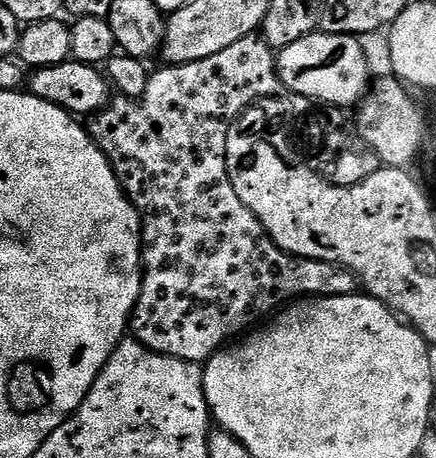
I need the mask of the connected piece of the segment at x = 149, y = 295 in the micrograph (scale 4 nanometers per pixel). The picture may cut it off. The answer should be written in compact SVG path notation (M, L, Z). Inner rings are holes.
M258 33L245 36L237 40L229 48L217 52L208 58L196 62L186 62L183 66L170 64L162 67L147 79L145 103L147 110L138 101L122 96L112 97L111 101L94 115L89 122L91 139L101 148L101 152L109 160L121 188L127 193L127 198L141 215L143 224L143 287L139 293L139 303L135 305L135 313L129 327L130 337L146 346L155 354L164 354L166 358L180 358L186 362L206 363L218 350L224 349L232 340L238 339L244 332L258 327L264 320L270 319L280 308L300 298L328 298L329 296L345 296L354 294L357 290L357 279L351 270L343 266L336 266L333 262L314 262L311 258L296 258L286 254L284 250L265 232L265 228L253 216L245 204L241 204L241 196L233 192L233 184L229 180L227 171L227 137L229 128L241 117L249 106L256 105L260 100L271 100L274 94L284 93L283 81L279 79L277 69L277 54L268 46L266 40Z

